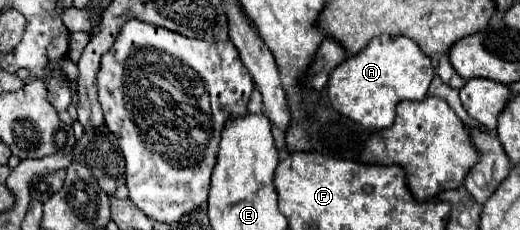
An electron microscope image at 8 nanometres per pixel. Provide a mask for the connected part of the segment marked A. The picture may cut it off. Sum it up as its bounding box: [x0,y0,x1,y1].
[327,36,435,128]

